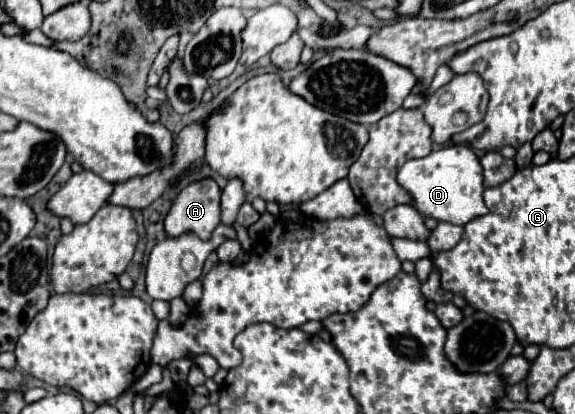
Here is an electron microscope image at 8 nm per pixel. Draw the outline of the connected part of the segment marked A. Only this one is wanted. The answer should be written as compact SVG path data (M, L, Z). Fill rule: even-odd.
M213 178L191 182L179 190L169 214L165 216L167 236L195 232L209 240L215 226L221 224L221 188Z

